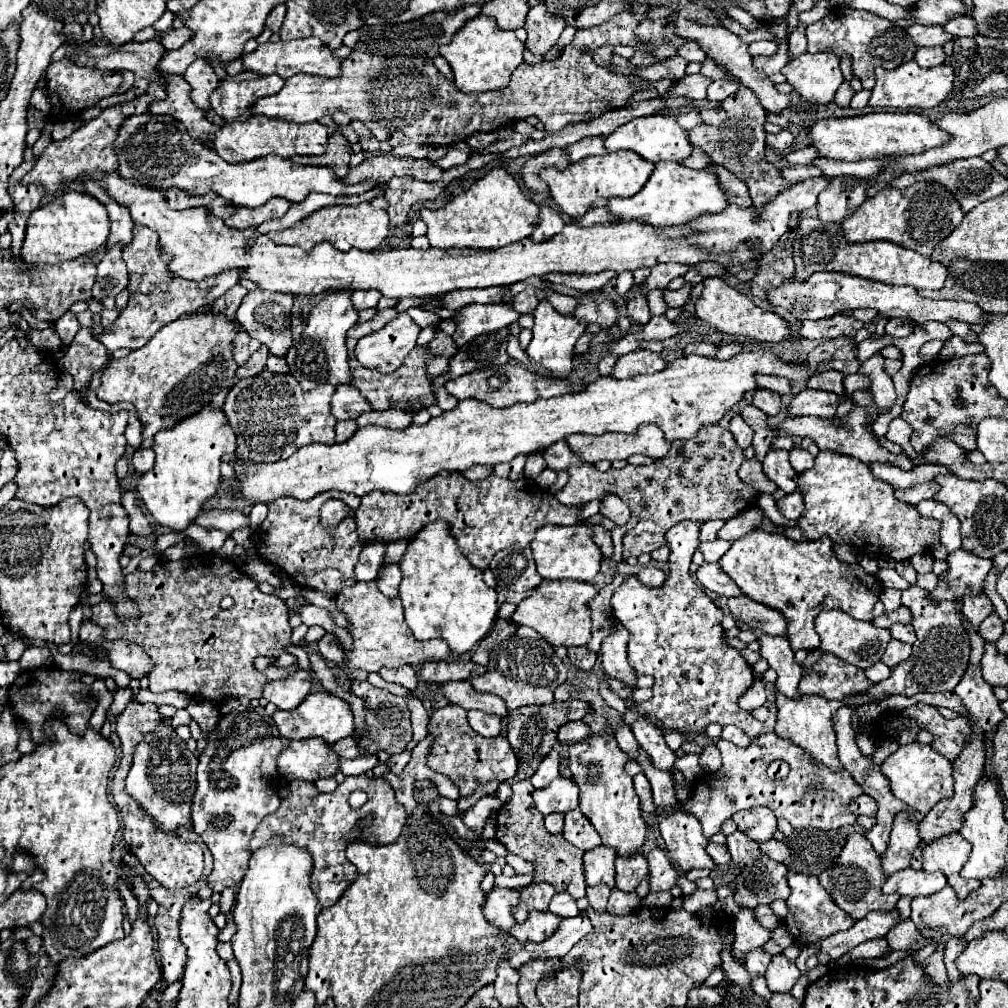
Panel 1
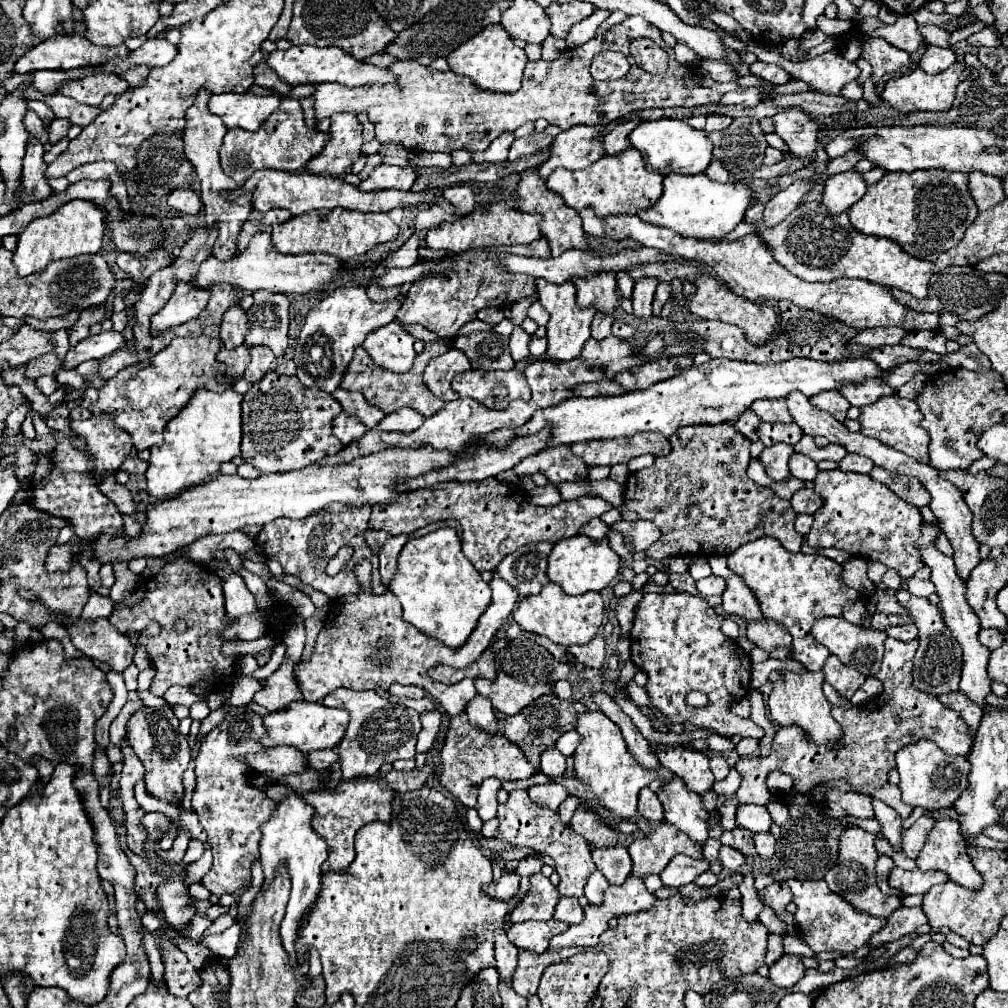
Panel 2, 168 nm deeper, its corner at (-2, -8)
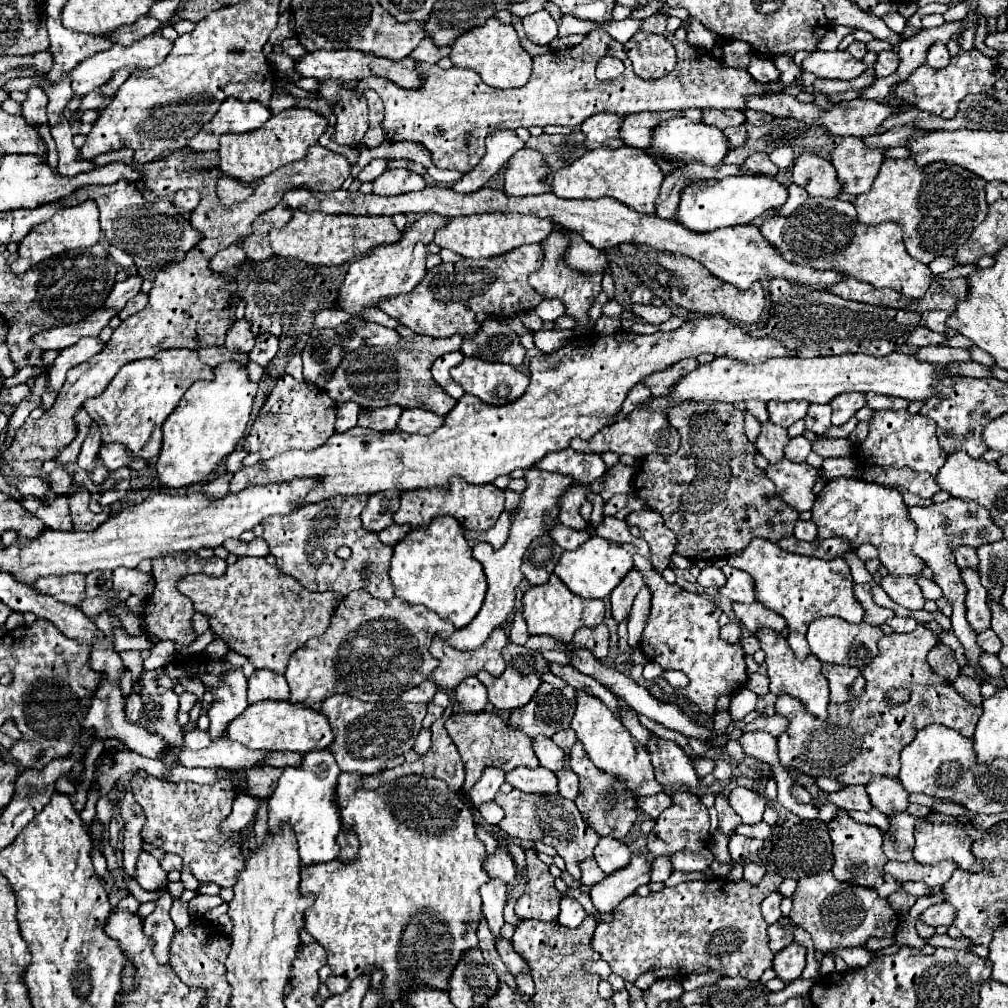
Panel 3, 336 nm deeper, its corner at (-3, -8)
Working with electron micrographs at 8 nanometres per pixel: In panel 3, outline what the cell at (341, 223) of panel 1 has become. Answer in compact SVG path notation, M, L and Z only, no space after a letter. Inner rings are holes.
M294 211L290 223L282 229L272 229L268 241L276 255L292 257L312 265L342 265L356 259L376 245L390 245L402 239L392 217L350 217L350 215L326 215L326 213L304 213Z

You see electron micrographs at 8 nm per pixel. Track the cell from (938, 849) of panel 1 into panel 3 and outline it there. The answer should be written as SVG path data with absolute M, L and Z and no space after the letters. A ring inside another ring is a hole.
M920 819L916 823L914 859L918 863L924 863L924 865L934 865L934 863L940 863L944 859L952 859L952 861L958 863L960 869L978 873L978 871L982 871L982 861L978 857L974 857L974 853L970 851L972 843L974 843L974 839L966 833L964 825L958 825L958 823L930 823L930 821Z

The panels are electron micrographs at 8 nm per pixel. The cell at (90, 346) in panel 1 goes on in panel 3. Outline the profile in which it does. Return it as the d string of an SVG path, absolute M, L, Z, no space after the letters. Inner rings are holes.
M92 423L90 433L88 433L88 437L86 437L86 441L84 441L82 449L80 449L80 455L78 455L78 465L80 465L86 473L92 471L100 445L102 445L102 441L100 441L100 429L98 429L96 423Z

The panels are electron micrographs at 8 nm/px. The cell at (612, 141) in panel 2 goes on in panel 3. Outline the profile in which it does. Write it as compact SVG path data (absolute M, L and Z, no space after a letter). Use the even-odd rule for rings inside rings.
M644 111L644 113L636 113L624 119L620 135L624 139L626 145L630 147L640 147L646 149L652 141L652 131L654 127L658 127L662 121L678 117L680 113L670 113L670 111Z

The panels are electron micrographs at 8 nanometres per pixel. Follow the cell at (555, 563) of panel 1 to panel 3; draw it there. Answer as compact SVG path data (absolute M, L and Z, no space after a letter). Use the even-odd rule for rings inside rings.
M592 535L578 549L564 551L564 555L560 557L554 573L578 597L584 597L584 599L604 599L628 575L628 571L632 571L632 567L634 567L634 559L632 557L634 557L632 545L620 545L620 543L606 541L606 539L598 537L598 535Z

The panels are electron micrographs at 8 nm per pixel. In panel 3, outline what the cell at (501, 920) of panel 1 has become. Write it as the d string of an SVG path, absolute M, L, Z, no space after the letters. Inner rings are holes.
M498 841L498 849L492 855L486 855L486 871L490 877L502 879L504 883L514 881L516 867L514 867L514 861L512 861L504 841Z

